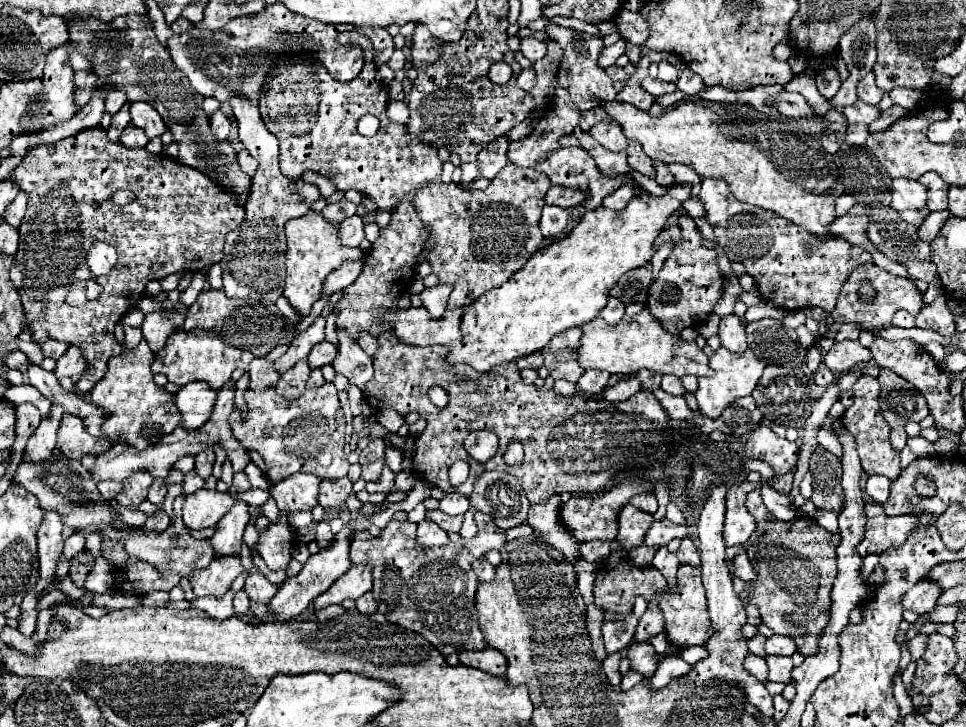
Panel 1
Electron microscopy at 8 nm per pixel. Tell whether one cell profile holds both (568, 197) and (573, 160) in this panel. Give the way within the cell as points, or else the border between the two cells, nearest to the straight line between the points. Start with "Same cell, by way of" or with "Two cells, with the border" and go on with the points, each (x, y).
Two cells, with the border (553, 186), (578, 188), (588, 191), (589, 199), (586, 201), (586, 203), (583, 204), (583, 206)

